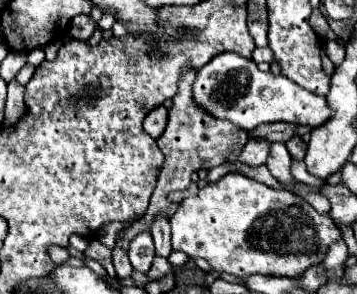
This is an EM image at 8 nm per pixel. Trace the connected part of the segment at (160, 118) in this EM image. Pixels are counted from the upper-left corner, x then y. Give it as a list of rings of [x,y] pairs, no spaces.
[[[164,106],[154,108],[146,118],[144,118],[144,130],[152,136],[152,138],[160,138],[160,134],[164,132],[164,126],[168,122],[168,110]]]

